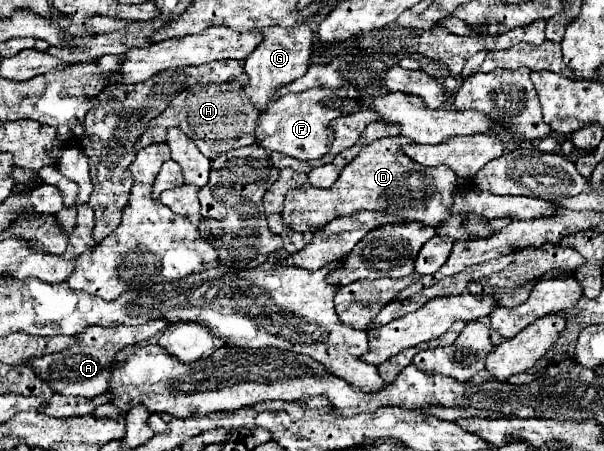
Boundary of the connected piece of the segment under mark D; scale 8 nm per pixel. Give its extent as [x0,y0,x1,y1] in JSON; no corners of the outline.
[285,134,453,232]

